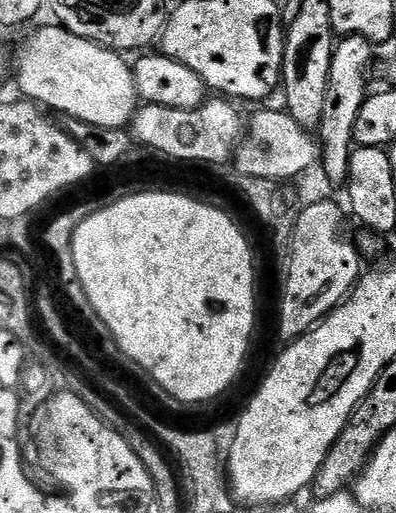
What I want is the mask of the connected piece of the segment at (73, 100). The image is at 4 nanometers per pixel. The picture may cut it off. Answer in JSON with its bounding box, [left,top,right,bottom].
[19,25,141,128]

